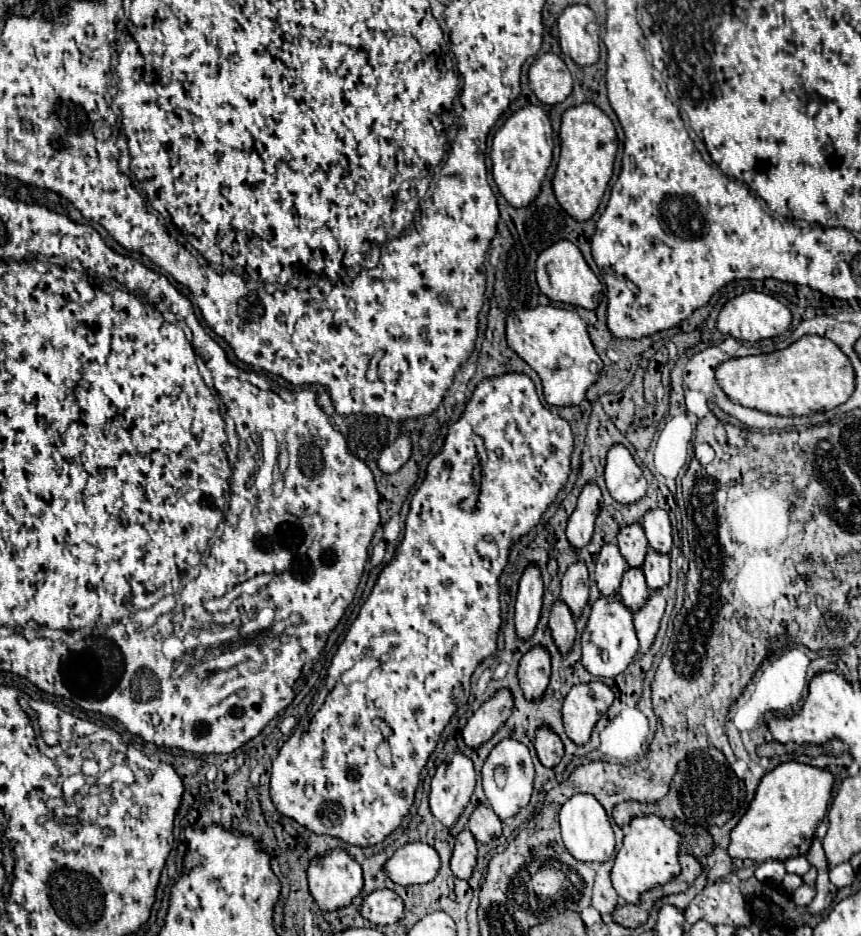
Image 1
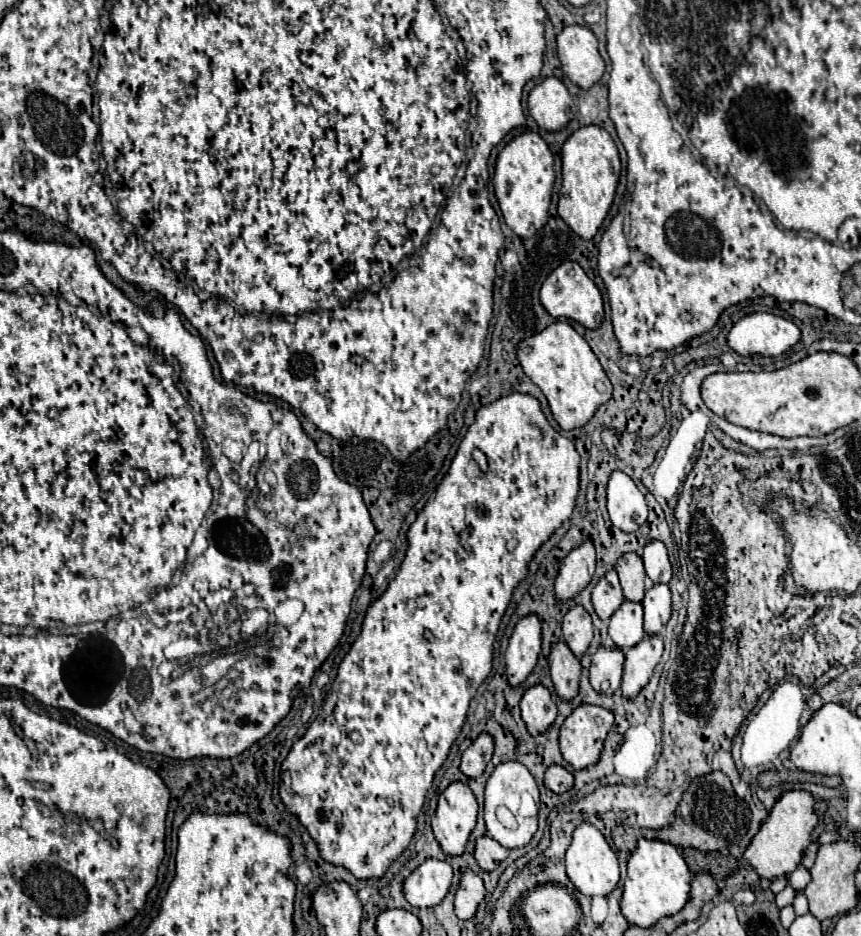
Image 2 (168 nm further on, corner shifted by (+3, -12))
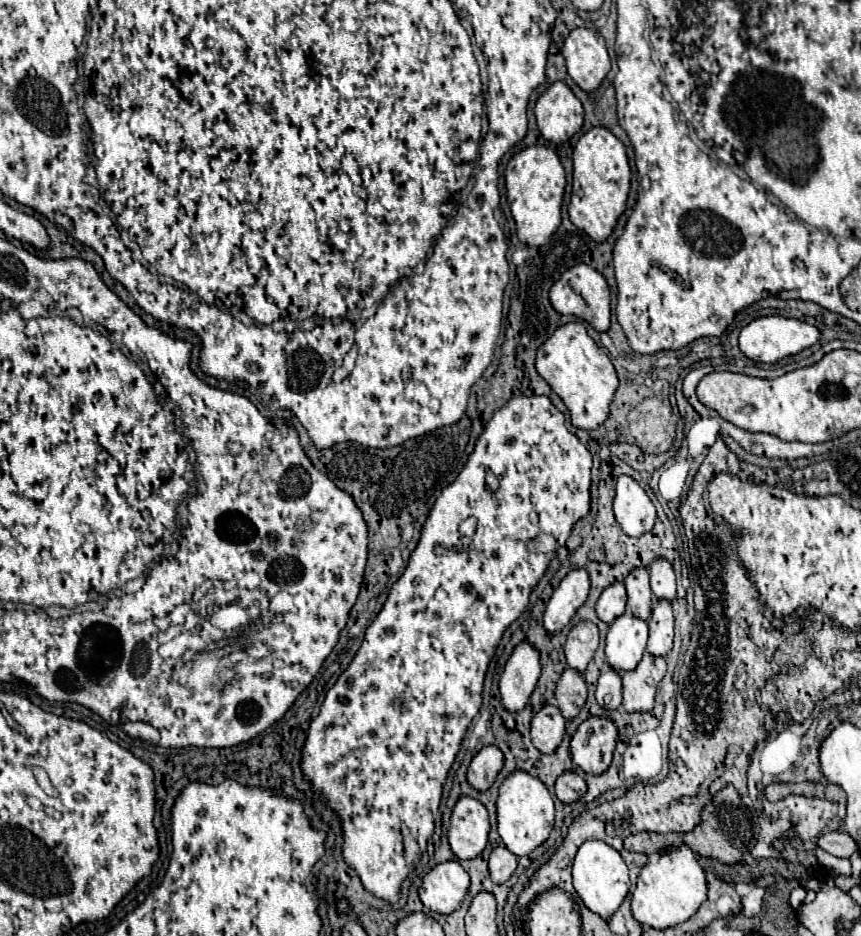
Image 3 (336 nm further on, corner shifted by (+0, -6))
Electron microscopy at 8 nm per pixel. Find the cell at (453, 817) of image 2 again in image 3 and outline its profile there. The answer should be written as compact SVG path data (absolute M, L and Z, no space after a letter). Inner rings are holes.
M461 797L453 809L449 843L459 859L475 859L483 853L489 839L487 809L471 797Z

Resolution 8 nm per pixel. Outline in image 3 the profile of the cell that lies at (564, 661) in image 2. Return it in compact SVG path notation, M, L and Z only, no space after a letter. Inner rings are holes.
M567 667L557 683L555 699L557 699L557 707L559 707L561 715L567 721L575 719L587 699L587 685L585 685L583 675L579 671Z

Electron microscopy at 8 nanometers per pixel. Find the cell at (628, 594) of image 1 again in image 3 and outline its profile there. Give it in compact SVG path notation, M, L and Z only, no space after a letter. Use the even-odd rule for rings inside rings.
M627 611L609 625L609 633L605 641L607 641L605 655L609 667L615 669L617 673L631 671L639 665L645 653L647 623L633 617Z

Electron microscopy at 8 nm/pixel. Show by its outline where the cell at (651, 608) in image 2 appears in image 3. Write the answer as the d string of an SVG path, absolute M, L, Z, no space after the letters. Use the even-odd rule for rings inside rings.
M655 601L653 613L647 621L649 641L647 653L653 657L667 657L673 649L673 609L669 601Z

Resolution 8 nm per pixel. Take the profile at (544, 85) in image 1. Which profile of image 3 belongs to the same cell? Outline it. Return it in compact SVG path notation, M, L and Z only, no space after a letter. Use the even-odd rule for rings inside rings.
M557 81L537 99L535 117L547 141L565 143L583 127L583 105L565 83Z

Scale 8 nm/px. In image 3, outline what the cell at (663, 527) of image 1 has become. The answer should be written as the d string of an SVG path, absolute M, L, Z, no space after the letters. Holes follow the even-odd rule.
M657 559L651 565L651 591L657 599L665 599L669 603L677 601L675 589L675 573L667 559Z

